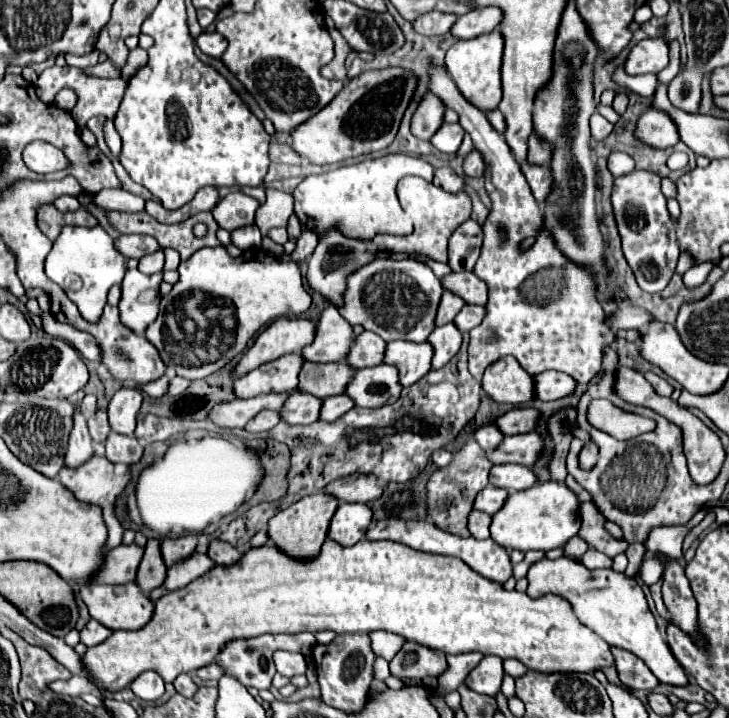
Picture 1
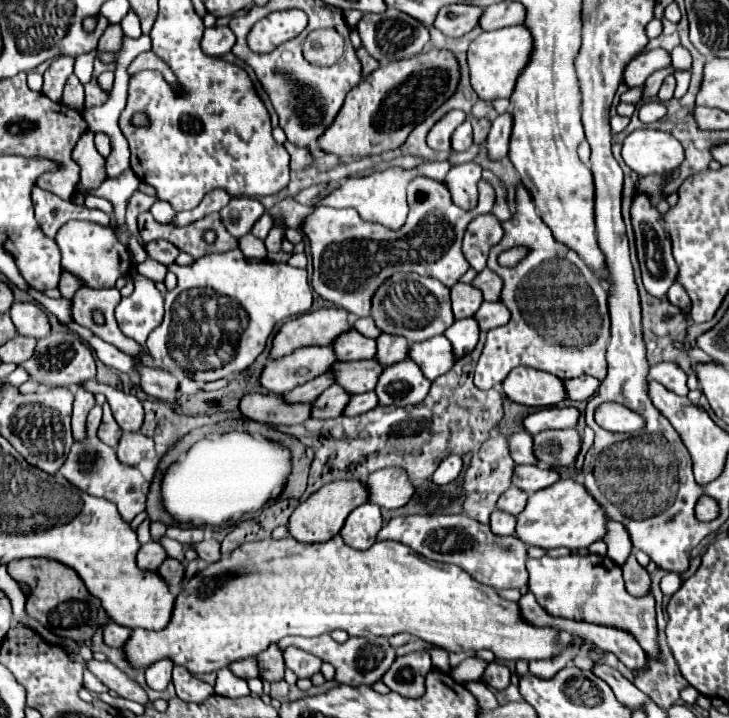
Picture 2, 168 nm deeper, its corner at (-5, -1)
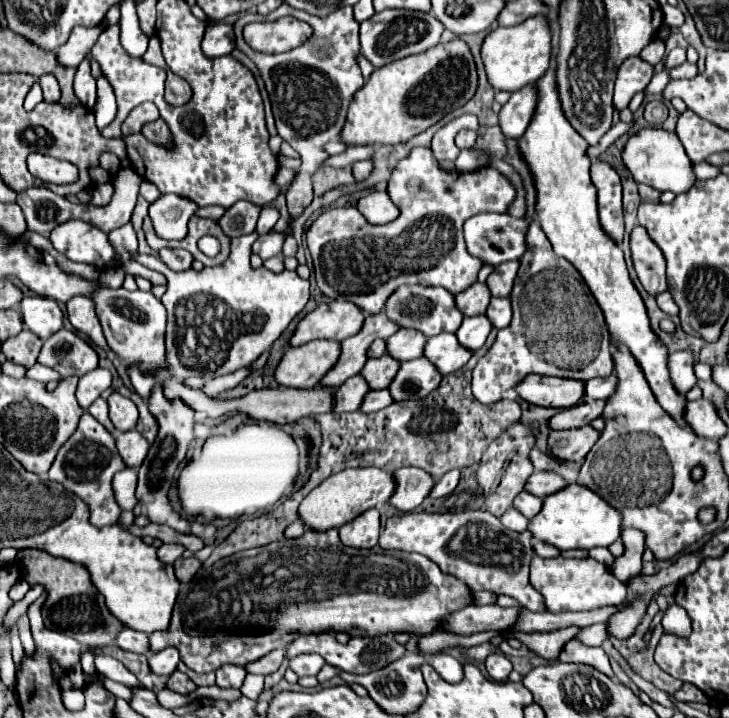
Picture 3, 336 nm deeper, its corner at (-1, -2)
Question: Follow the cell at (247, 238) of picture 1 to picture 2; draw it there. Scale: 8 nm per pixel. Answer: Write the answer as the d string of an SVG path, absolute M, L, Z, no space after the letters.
M264 212L264 214L262 214L262 218L254 224L252 234L254 234L256 238L264 240L264 236L268 234L268 230L270 230L272 226L274 226L274 218L272 218L272 214L270 214L270 212Z

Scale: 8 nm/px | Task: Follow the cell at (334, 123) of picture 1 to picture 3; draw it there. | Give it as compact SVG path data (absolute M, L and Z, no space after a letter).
M462 39L438 43L416 57L406 57L374 69L366 85L354 93L340 141L344 141L344 145L406 143L414 135L438 123L458 105L462 107L474 95L476 79L474 59Z

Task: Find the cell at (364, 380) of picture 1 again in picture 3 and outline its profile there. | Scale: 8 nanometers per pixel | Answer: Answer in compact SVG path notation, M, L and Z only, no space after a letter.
M418 357L400 363L400 369L388 385L388 391L394 401L424 399L440 385L440 379L442 375L436 371L436 367L430 361L426 361L426 357Z

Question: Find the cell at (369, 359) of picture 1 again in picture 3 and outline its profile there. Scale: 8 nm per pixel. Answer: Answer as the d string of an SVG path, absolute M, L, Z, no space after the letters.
M398 329L386 339L386 353L396 361L410 361L422 355L426 337L416 329Z

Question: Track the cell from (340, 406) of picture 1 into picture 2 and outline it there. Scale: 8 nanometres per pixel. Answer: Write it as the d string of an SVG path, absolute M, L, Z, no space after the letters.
M366 392L366 394L354 394L352 400L348 402L348 408L344 410L346 416L358 416L362 412L368 412L372 408L378 406L378 398L374 392Z

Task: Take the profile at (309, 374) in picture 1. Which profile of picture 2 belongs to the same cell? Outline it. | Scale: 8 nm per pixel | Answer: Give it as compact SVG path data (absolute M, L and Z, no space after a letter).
M372 358L358 362L336 362L332 370L336 376L336 384L348 388L348 392L352 394L362 394L376 388L384 366L376 358Z

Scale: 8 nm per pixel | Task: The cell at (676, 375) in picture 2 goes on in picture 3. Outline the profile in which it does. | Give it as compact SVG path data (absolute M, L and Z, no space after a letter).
M678 351L672 353L668 357L668 371L670 371L670 379L674 389L680 395L686 395L694 385L696 385L696 377L692 371L692 353L690 351Z

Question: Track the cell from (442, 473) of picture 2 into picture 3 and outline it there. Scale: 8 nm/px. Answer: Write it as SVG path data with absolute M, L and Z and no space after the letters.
M452 469L452 471L444 473L440 479L436 479L436 487L432 487L430 497L444 497L444 495L450 495L450 493L456 489L458 479L460 479L460 471L458 471L458 469Z

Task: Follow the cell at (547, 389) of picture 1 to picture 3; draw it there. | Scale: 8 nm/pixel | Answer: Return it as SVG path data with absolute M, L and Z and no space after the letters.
M616 375L604 379L588 379L584 383L584 397L588 399L606 399L616 389Z

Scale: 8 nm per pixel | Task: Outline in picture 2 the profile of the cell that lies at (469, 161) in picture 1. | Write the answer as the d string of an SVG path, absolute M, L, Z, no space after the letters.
M510 112L498 114L492 122L492 130L490 130L488 140L486 140L486 146L488 146L492 160L504 158L508 154L510 134L512 134L512 114Z

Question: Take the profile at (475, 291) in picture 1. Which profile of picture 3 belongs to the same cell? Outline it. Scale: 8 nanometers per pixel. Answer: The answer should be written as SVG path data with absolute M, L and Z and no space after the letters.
M506 261L498 265L486 279L486 285L492 297L508 297L514 285L514 277L518 271L518 261Z

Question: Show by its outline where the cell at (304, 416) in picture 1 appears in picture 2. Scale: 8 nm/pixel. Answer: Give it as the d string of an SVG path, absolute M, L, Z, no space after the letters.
M334 384L328 390L324 390L318 396L318 400L314 402L316 408L312 410L312 418L320 418L320 420L338 418L344 412L348 402L350 402L350 394L344 388L340 388L338 384Z

